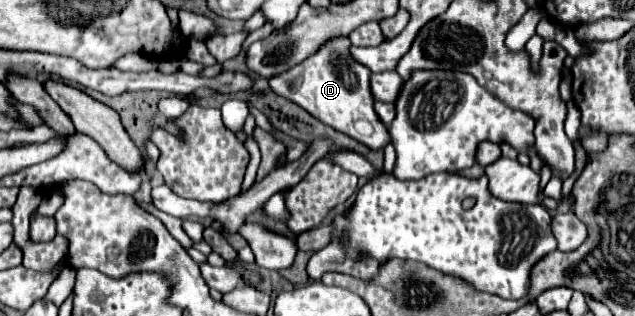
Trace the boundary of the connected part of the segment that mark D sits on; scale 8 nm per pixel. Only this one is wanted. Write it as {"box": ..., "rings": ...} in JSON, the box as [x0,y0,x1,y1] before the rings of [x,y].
{"box":[268,36,390,150],"rings":[[[348,36],[330,38],[330,42],[324,42],[318,52],[306,58],[302,64],[272,76],[268,82],[278,96],[296,102],[314,118],[322,120],[338,132],[352,136],[372,150],[378,150],[390,142],[388,128],[374,112],[374,98],[370,94],[370,70],[350,58]]]}

